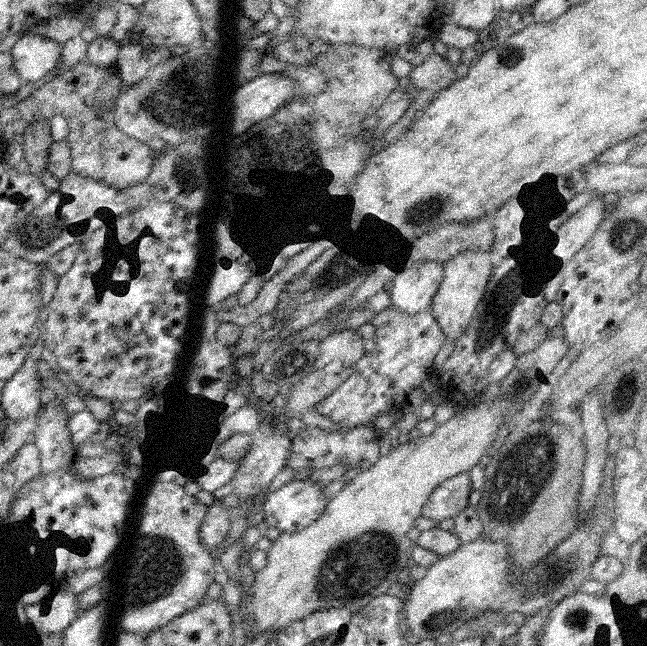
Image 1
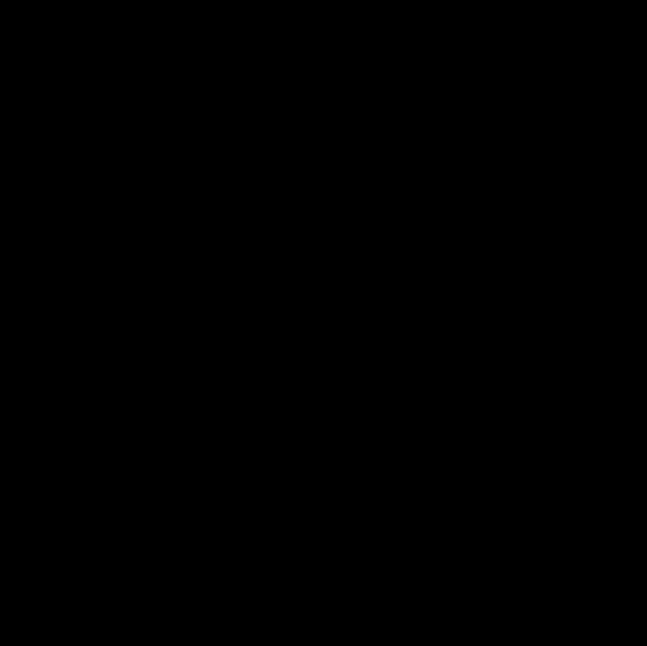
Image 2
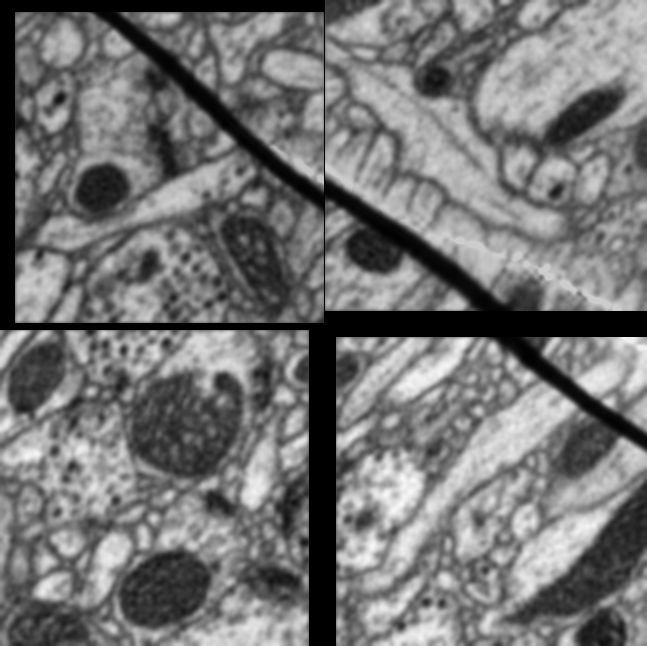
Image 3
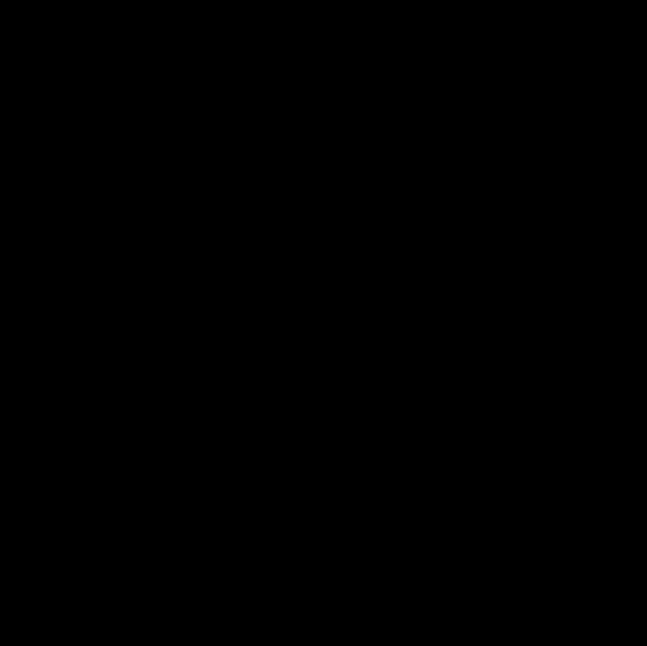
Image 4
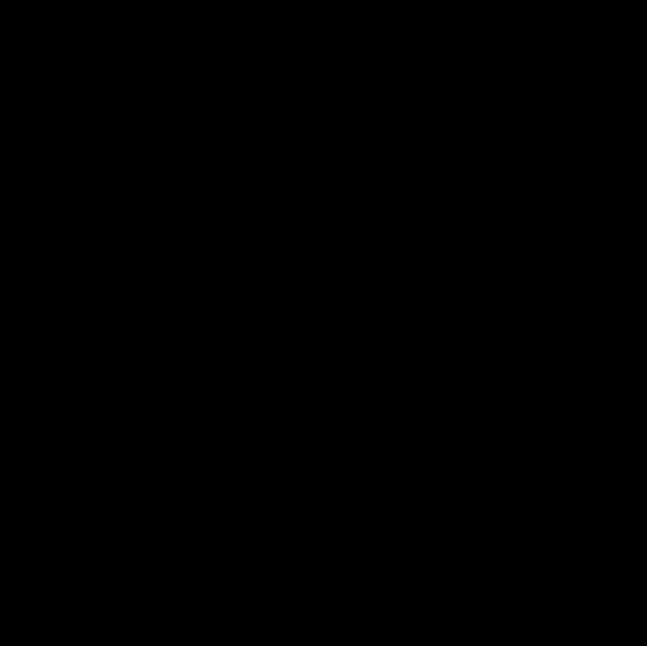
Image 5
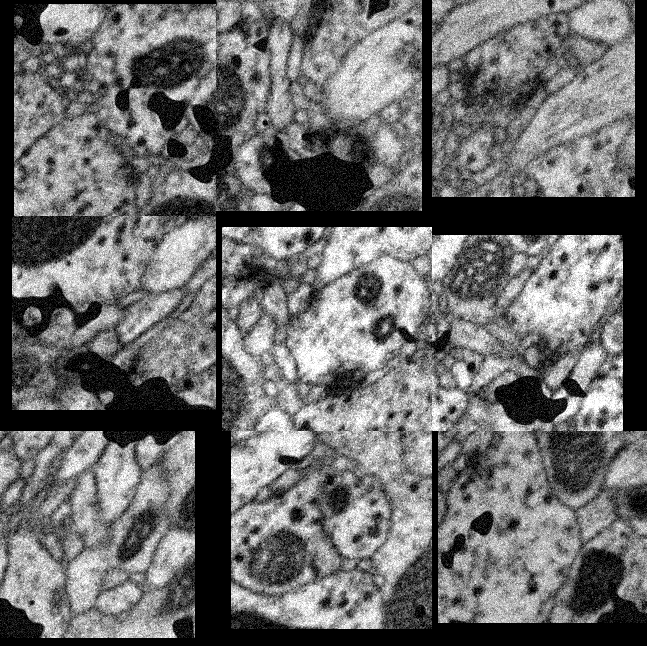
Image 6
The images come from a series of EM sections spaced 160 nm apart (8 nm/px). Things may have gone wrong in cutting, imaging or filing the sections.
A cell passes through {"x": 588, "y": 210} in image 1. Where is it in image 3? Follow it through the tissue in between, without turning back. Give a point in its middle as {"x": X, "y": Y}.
{"x": 589, "y": 188}

